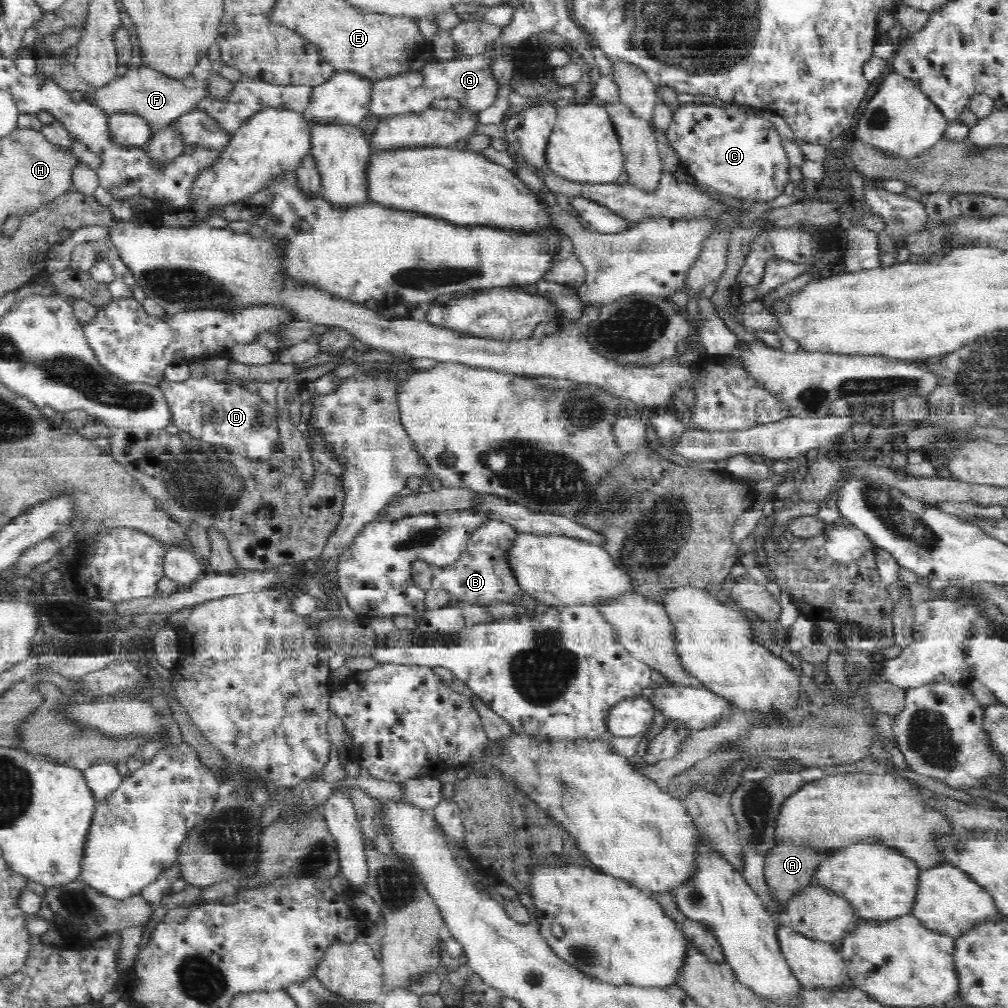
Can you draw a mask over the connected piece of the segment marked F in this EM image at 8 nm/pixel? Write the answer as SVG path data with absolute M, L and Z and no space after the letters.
M140 66L130 67L124 75L114 78L104 86L93 88L91 103L106 116L128 113L140 117L146 121L152 134L155 134L168 126L174 118L192 111L196 102L206 95L205 82L196 81L193 76L178 82L167 79L156 70Z

